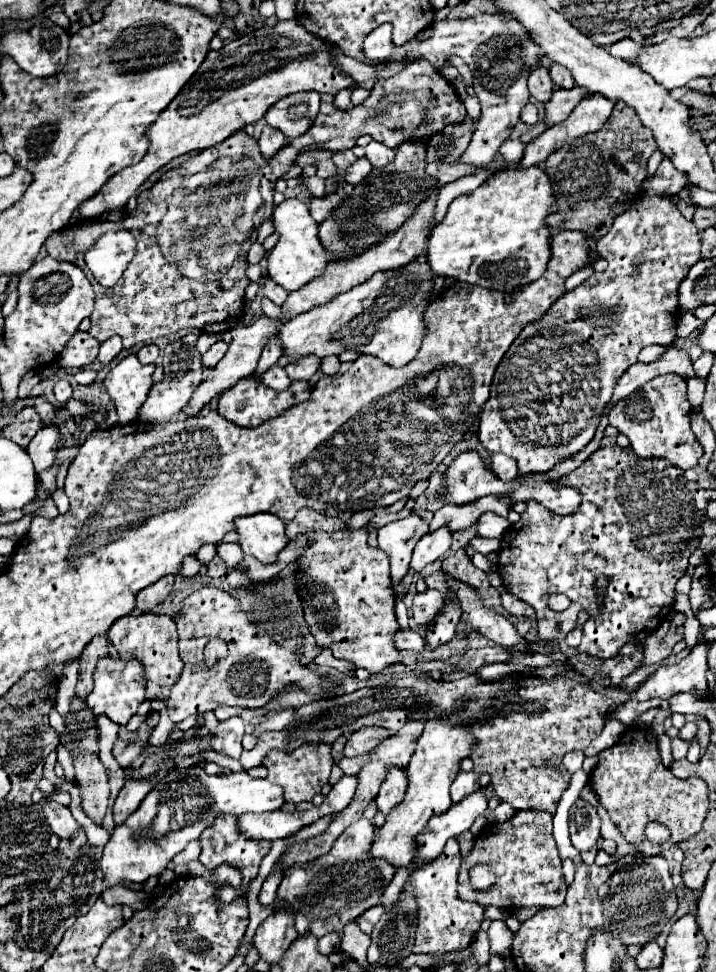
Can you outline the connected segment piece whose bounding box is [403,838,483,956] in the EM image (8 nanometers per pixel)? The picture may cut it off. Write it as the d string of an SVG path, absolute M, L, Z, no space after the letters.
M451 838L445 844L445 850L435 860L419 864L411 870L403 892L413 894L417 902L417 932L413 952L429 952L429 954L443 954L449 950L467 948L473 936L479 930L483 920L483 908L477 902L465 902L457 896L457 874L461 866L459 854L459 840Z

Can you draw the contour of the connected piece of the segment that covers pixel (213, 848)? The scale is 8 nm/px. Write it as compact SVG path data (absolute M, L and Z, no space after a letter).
M217 816L217 820L213 822L213 826L209 826L209 828L201 834L199 840L201 840L201 848L203 848L203 850L201 850L201 856L199 856L199 862L201 862L205 868L209 868L209 870L217 868L217 866L223 864L223 862L227 862L227 864L239 868L241 874L243 874L241 892L245 892L245 890L247 890L247 884L257 876L259 864L261 864L263 856L265 856L265 854L269 852L269 848L271 848L271 842L265 842L265 840L247 840L247 838L243 838L243 836L237 832L237 818L233 818L233 816Z

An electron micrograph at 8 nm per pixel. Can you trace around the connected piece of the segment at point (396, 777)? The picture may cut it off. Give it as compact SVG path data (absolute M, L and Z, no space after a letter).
M389 766L385 772L385 780L381 784L379 796L375 798L379 810L383 814L389 814L389 810L403 800L405 790L407 790L407 778L405 778L403 770L397 766Z

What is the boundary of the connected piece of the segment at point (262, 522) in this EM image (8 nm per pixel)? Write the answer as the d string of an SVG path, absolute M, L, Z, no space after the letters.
M269 512L237 518L237 532L243 554L263 564L277 562L279 552L289 542L285 536L285 522Z

